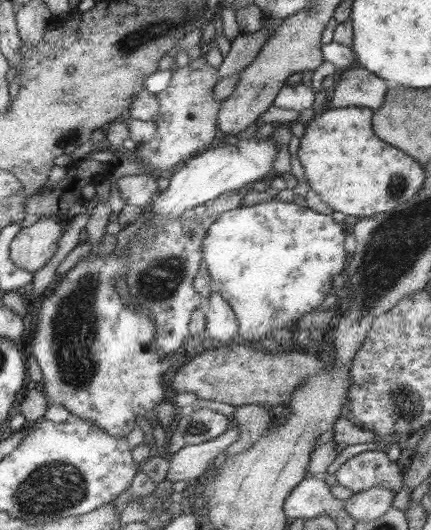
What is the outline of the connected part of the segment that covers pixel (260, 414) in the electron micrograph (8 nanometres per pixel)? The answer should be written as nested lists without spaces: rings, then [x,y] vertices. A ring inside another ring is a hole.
[[[257,404],[234,406],[232,418],[235,427],[239,427],[239,439],[227,447],[226,455],[232,456],[251,447],[263,434],[272,416],[272,411]]]

